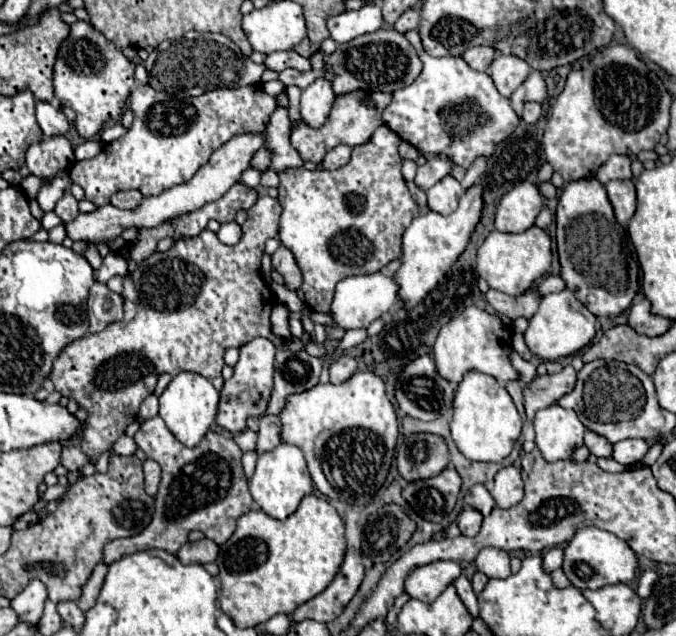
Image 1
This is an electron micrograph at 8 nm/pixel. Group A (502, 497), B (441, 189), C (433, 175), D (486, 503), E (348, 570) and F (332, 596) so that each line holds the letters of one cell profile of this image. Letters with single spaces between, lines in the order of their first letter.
A
B
C
D
E F

